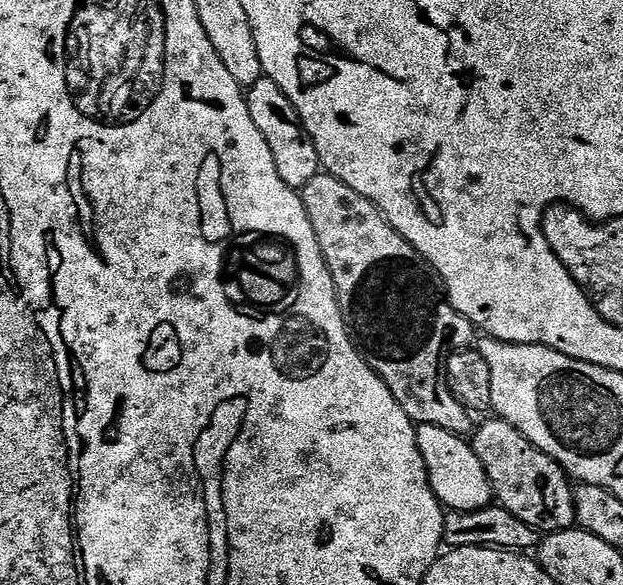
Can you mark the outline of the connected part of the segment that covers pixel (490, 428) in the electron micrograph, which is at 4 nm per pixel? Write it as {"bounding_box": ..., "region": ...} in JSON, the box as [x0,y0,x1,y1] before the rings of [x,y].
{"bounding_box":[472,419,578,533],"region":[[[489,419],[479,426],[478,433],[476,428],[472,443],[494,488],[497,503],[516,514],[520,522],[528,522],[528,526],[547,533],[575,527],[578,518],[574,509],[575,489],[566,469],[524,438],[507,420]]]}

